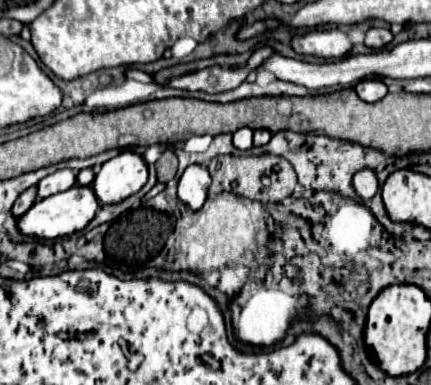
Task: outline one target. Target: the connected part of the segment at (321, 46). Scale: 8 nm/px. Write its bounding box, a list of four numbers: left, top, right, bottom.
[291,28,353,60]

